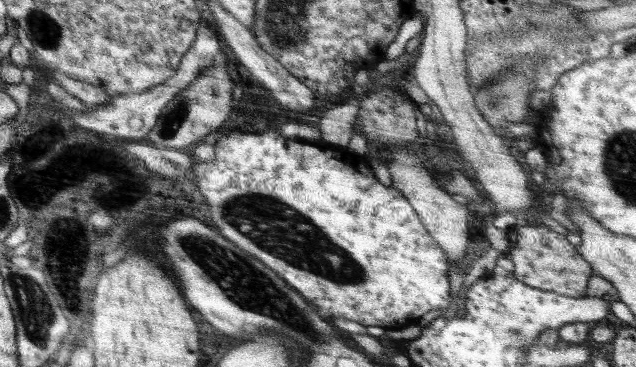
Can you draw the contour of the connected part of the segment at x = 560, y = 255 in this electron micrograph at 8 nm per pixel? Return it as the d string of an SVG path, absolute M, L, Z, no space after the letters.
M517 225L511 229L508 239L511 248L505 253L515 264L513 274L517 281L568 297L583 297L589 278L593 274L593 268L583 260L577 246L569 243L565 236L545 225Z

